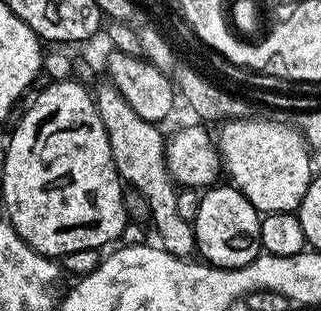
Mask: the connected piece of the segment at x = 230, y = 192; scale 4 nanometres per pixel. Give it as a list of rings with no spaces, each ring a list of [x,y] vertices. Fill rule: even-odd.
[[[214,184],[201,193],[199,215],[191,222],[197,240],[196,252],[219,269],[238,269],[256,259],[261,248],[262,214],[232,184]]]

